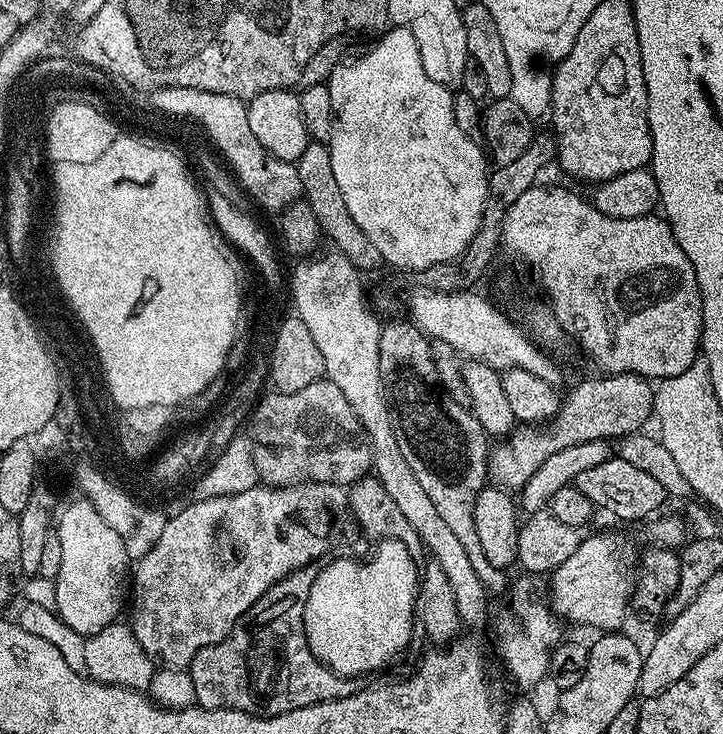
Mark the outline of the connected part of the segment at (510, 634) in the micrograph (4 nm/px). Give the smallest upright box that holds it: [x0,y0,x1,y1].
[496,574,562,684]

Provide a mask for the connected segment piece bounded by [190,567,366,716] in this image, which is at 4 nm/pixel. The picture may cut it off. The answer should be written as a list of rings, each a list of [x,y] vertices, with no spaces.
[[[311,567],[291,572],[285,580],[279,580],[263,600],[249,610],[243,621],[237,624],[232,635],[214,646],[206,646],[193,658],[190,675],[194,682],[196,704],[201,708],[229,708],[239,712],[251,712],[253,716],[277,716],[302,706],[310,706],[327,700],[346,698],[366,687],[360,678],[349,678],[332,672],[314,656],[304,636],[303,610],[310,594],[314,572]]]

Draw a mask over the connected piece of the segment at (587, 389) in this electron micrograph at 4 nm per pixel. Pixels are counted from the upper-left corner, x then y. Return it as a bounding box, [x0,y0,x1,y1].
[488,372,654,490]

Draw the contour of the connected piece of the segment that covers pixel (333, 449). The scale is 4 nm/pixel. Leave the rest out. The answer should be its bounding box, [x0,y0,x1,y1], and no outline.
[251,378,372,488]

